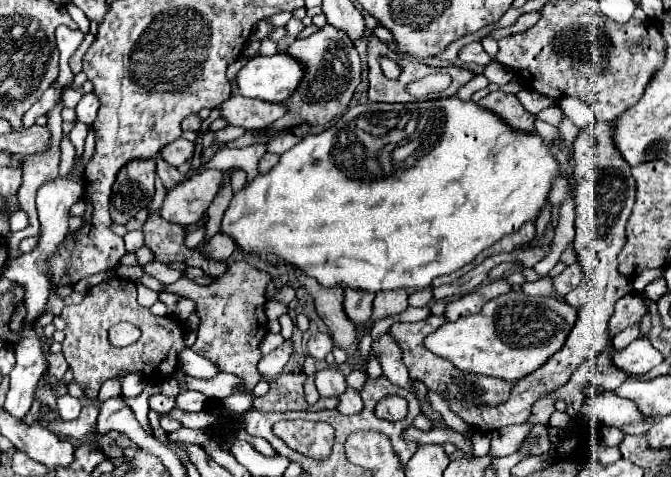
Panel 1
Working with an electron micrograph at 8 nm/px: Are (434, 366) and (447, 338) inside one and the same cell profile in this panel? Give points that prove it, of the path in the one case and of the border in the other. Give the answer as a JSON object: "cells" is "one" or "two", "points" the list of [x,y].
{"cells":"two","points":[[448,321],[444,327],[427,336],[424,339],[424,345],[431,352],[437,354],[437,356],[450,360],[463,372],[484,374],[490,377]]}

